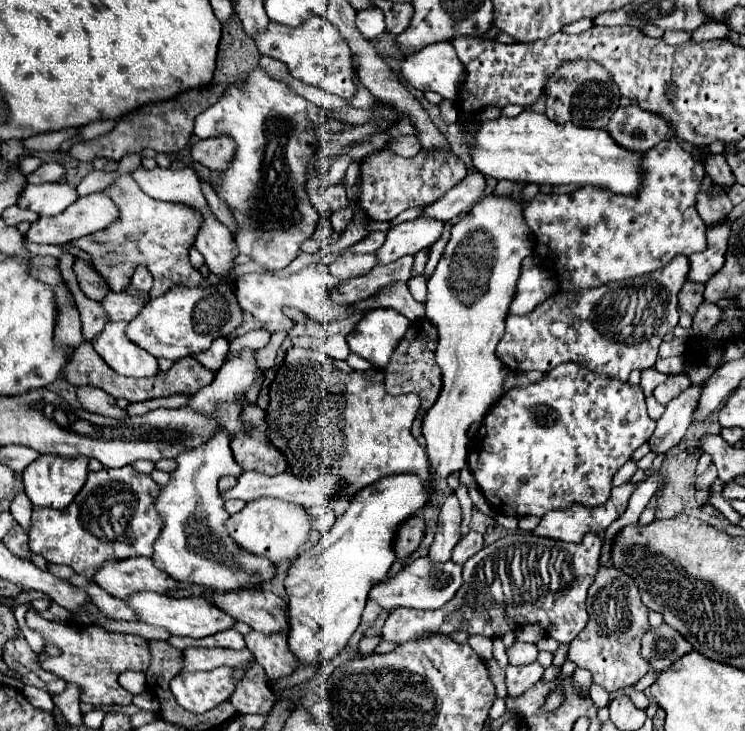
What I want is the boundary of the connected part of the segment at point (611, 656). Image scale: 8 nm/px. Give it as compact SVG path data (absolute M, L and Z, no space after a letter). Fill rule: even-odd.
M601 567L587 595L589 623L571 641L567 659L593 673L593 683L603 685L609 693L635 685L647 671L647 661L639 655L641 639L649 631L649 609L641 603L635 581L615 567Z

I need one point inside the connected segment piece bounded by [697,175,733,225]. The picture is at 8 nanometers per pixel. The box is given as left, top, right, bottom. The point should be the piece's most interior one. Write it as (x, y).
(711, 210)

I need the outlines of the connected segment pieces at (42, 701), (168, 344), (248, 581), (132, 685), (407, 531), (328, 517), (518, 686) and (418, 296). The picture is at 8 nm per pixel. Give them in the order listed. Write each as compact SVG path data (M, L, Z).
M26 685L23 689L23 694L35 708L50 713L53 712L54 703L48 692L34 686Z
M225 283L211 285L207 289L199 287L173 287L163 297L151 299L145 309L127 325L127 339L153 357L165 357L179 361L187 355L209 349L217 337L231 335L243 319L243 311L237 303L235 291Z
M219 431L209 443L181 453L175 461L177 469L171 473L171 483L161 489L155 501L155 507L165 521L151 557L155 567L165 571L175 581L203 585L217 593L241 591L247 587L257 589L261 583L273 581L277 565L269 563L269 559L261 559L259 555L249 555L249 551L241 551L241 547L237 547L225 531L229 515L223 509L217 481L223 475L241 475L241 467L231 455L229 435Z
M127 671L119 675L119 683L133 695L145 693L147 691L147 683L145 683L145 675L137 673L137 671Z
M411 517L409 521L405 521L399 527L399 533L395 539L395 553L398 558L390 567L387 577L393 577L401 569L403 561L419 549L421 541L425 537L425 529L427 529L427 525L425 525L423 517Z
M325 505L325 507L311 507L309 515L313 517L313 529L317 529L321 533L331 529L331 525L335 523L335 515L333 515L333 509L329 505Z
M533 661L527 667L507 665L505 673L507 673L509 695L521 695L521 693L525 693L533 683L537 683L543 677L543 671L545 669L539 665L539 661Z
M413 277L413 279L409 279L407 285L409 285L409 291L411 291L413 299L419 301L419 303L425 303L425 297L427 297L427 283L425 283L425 279L423 277Z

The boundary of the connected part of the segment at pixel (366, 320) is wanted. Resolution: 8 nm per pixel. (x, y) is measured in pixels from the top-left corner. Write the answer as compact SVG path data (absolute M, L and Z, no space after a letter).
M393 309L369 311L347 335L349 349L371 361L375 367L387 367L395 347L403 339L409 319Z

